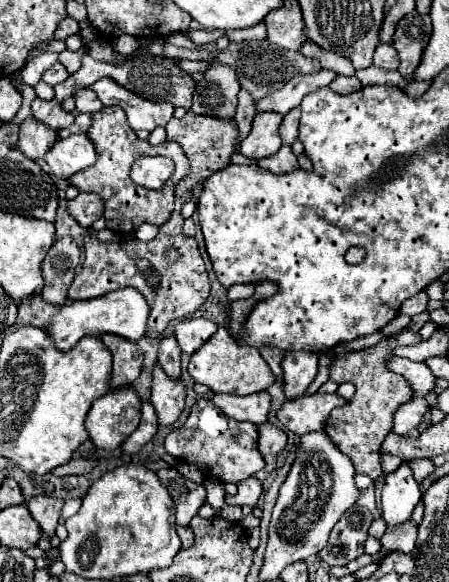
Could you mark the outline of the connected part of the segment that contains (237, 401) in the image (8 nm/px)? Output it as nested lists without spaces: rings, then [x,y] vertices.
[[[265,391],[253,393],[253,395],[221,395],[217,393],[211,399],[227,417],[237,419],[237,421],[251,421],[255,425],[267,423],[267,413],[269,413],[269,395]]]

